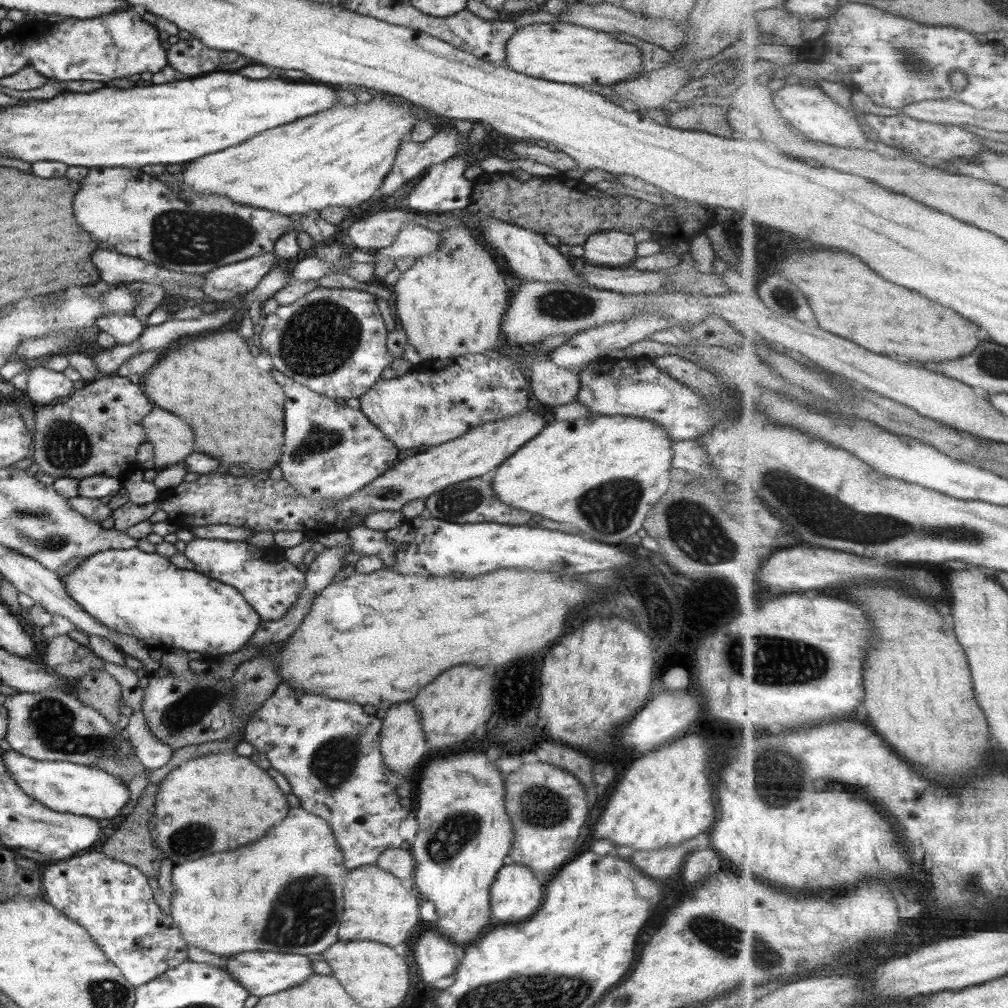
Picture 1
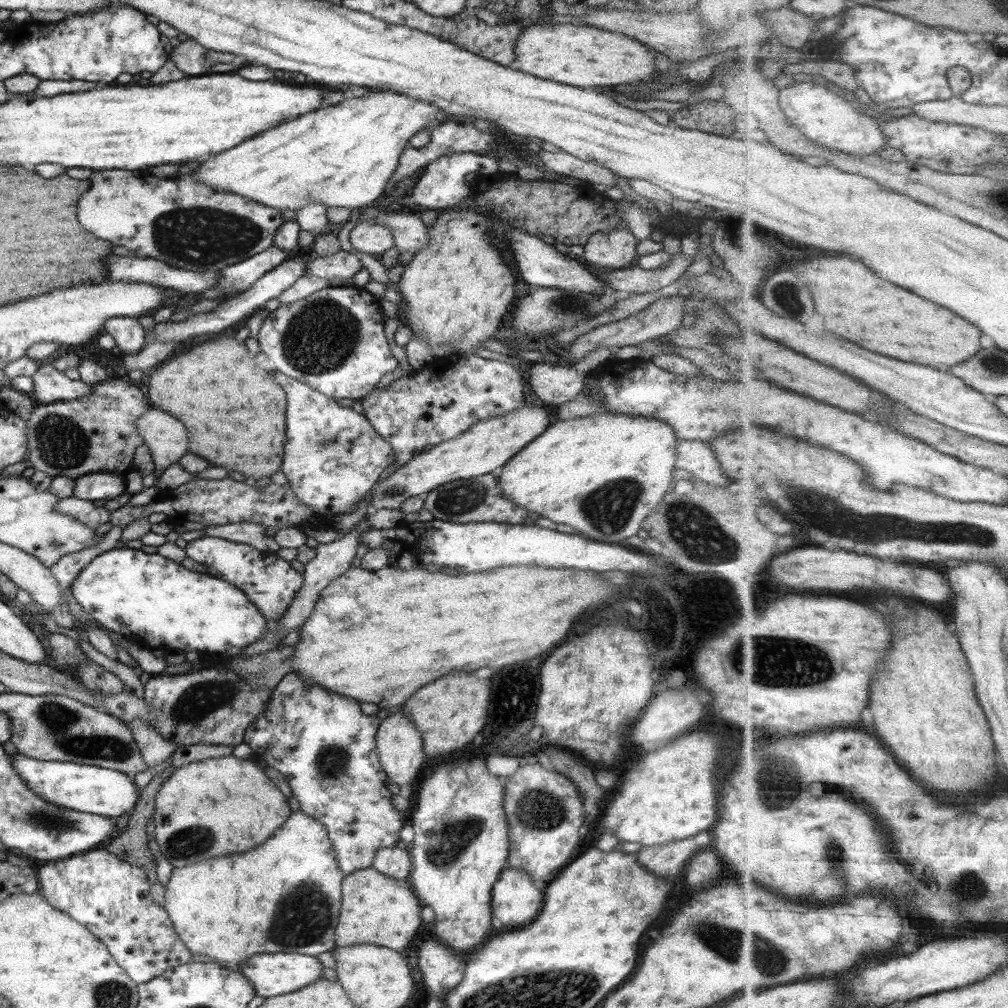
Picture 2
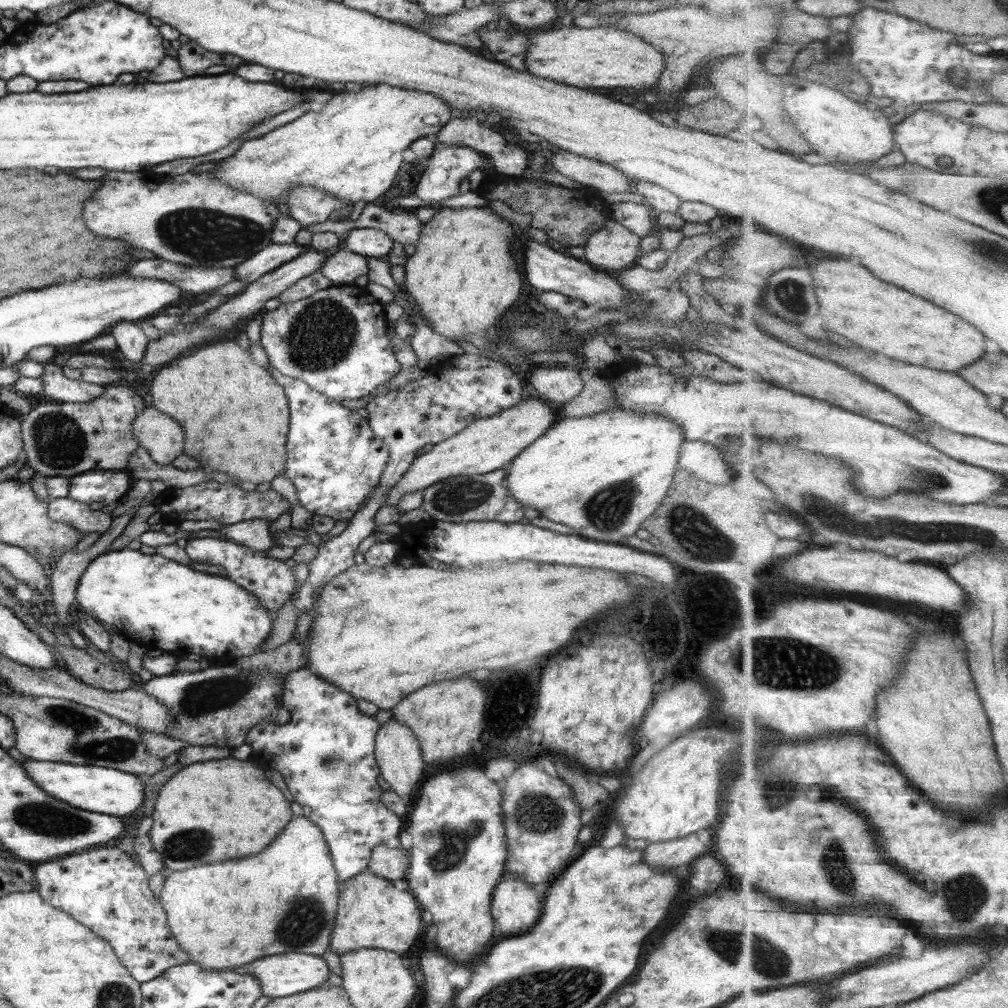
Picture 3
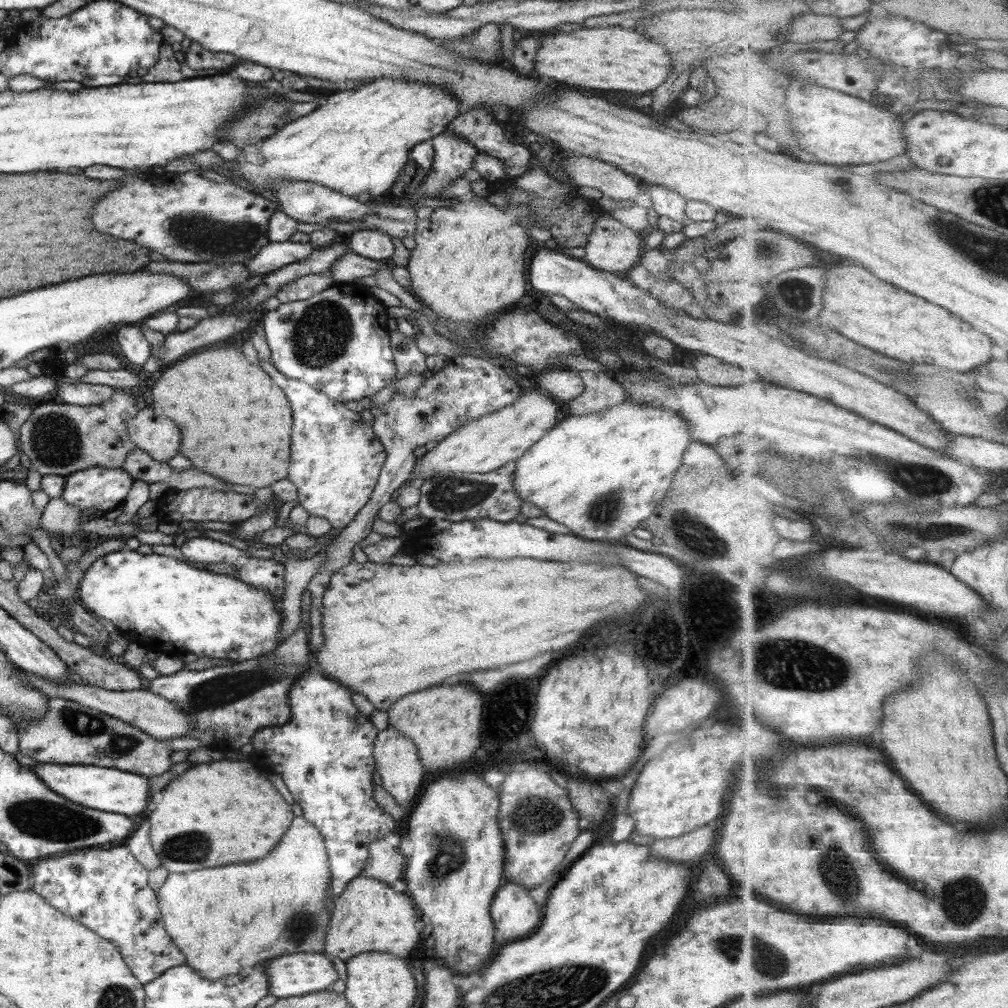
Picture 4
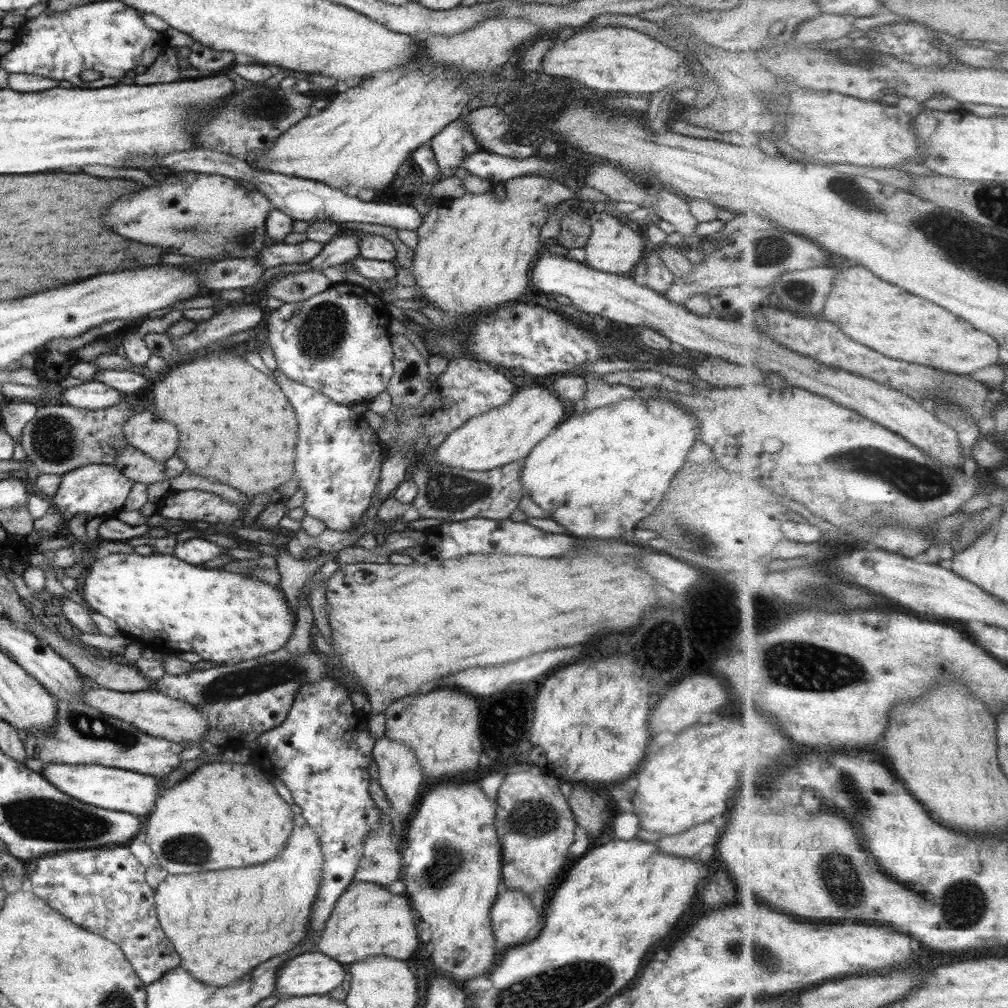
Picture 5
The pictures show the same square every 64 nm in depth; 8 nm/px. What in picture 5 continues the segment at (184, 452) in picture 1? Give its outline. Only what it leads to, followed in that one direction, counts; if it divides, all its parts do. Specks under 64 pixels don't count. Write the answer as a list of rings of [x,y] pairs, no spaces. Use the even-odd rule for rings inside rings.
[[[148,410],[136,411],[122,425],[128,445],[138,448],[154,460],[164,462],[176,455],[178,428]]]

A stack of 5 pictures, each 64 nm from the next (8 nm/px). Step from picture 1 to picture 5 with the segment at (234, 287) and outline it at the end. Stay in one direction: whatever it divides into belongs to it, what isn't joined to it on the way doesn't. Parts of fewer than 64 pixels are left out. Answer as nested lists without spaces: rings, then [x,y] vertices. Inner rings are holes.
[[[308,239],[297,244],[276,242],[276,244],[265,246],[256,259],[264,270],[273,266],[282,266],[282,264],[306,263],[308,260],[312,260],[316,254],[320,254],[324,245],[324,243]]]

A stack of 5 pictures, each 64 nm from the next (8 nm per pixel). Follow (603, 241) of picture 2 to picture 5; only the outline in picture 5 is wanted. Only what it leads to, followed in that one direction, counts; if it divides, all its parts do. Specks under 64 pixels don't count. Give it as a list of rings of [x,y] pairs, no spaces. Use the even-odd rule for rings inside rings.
[[[594,211],[590,215],[590,226],[592,232],[584,246],[584,250],[586,250],[584,262],[599,271],[630,276],[649,248],[647,240],[640,236],[640,230],[629,226],[618,215],[604,211]]]

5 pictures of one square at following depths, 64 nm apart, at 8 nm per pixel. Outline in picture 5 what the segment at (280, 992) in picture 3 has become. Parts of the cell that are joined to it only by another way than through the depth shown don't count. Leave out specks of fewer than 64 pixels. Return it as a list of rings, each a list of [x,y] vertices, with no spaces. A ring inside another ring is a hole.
[[[316,951],[286,960],[276,976],[276,994],[286,997],[328,995],[346,978],[340,961]]]

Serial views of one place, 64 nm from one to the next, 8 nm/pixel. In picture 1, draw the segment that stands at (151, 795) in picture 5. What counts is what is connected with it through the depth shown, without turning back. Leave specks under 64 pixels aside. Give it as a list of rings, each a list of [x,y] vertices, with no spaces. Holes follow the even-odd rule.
[[[12,749],[2,752],[2,761],[26,795],[56,812],[70,812],[106,821],[121,814],[130,800],[128,784],[96,765],[34,760]]]

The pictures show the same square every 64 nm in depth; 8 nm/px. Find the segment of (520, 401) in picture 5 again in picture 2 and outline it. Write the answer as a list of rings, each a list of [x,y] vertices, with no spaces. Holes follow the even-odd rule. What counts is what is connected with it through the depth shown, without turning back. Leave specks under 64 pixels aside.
[[[527,404],[500,417],[478,421],[456,438],[435,444],[428,451],[414,456],[388,478],[374,484],[366,494],[371,495],[370,509],[399,509],[406,498],[424,496],[444,483],[500,472],[508,460],[536,440],[550,425],[548,410],[544,406]]]

